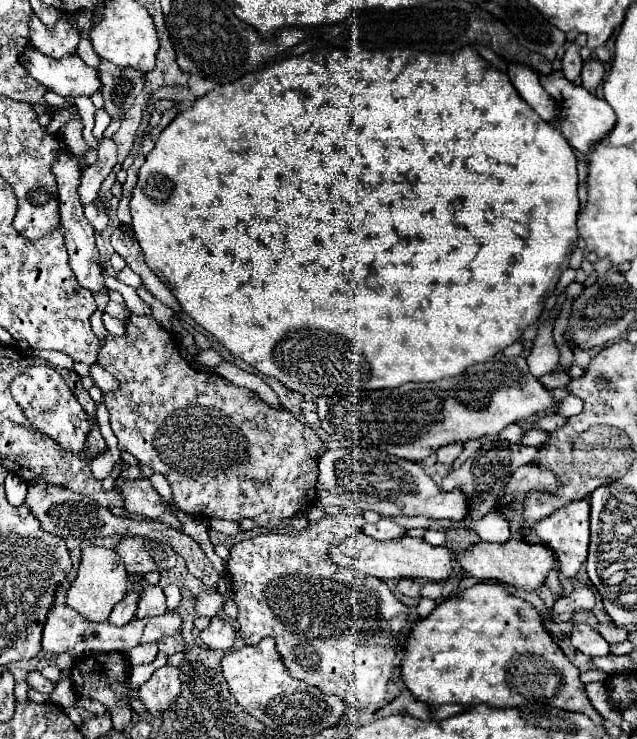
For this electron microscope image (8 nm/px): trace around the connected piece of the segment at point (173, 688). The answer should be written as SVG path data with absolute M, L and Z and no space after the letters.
M162 666L158 668L152 678L142 684L140 696L146 704L146 710L154 716L162 714L180 694L180 680L178 680L178 668L176 666Z

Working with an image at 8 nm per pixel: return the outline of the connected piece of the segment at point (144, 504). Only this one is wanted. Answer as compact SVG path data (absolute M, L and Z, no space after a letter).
M116 478L114 486L122 492L122 500L124 500L124 510L130 516L144 516L144 518L160 518L168 506L162 504L160 494L154 490L154 486L150 484L150 480L140 478L140 480L122 480Z

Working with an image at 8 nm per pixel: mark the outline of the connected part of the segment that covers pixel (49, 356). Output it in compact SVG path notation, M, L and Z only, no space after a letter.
M34 350L32 354L34 354L34 358L46 360L46 362L50 362L56 368L72 368L72 364L74 364L70 356L64 356L60 352L52 352L52 350Z

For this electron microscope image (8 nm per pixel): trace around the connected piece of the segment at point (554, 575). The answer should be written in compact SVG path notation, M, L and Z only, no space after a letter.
M556 560L556 566L554 566L554 568L548 572L548 576L546 576L546 586L548 586L556 596L562 596L564 590L562 590L560 580L558 580L558 568L560 568L560 564L558 564L558 560Z

